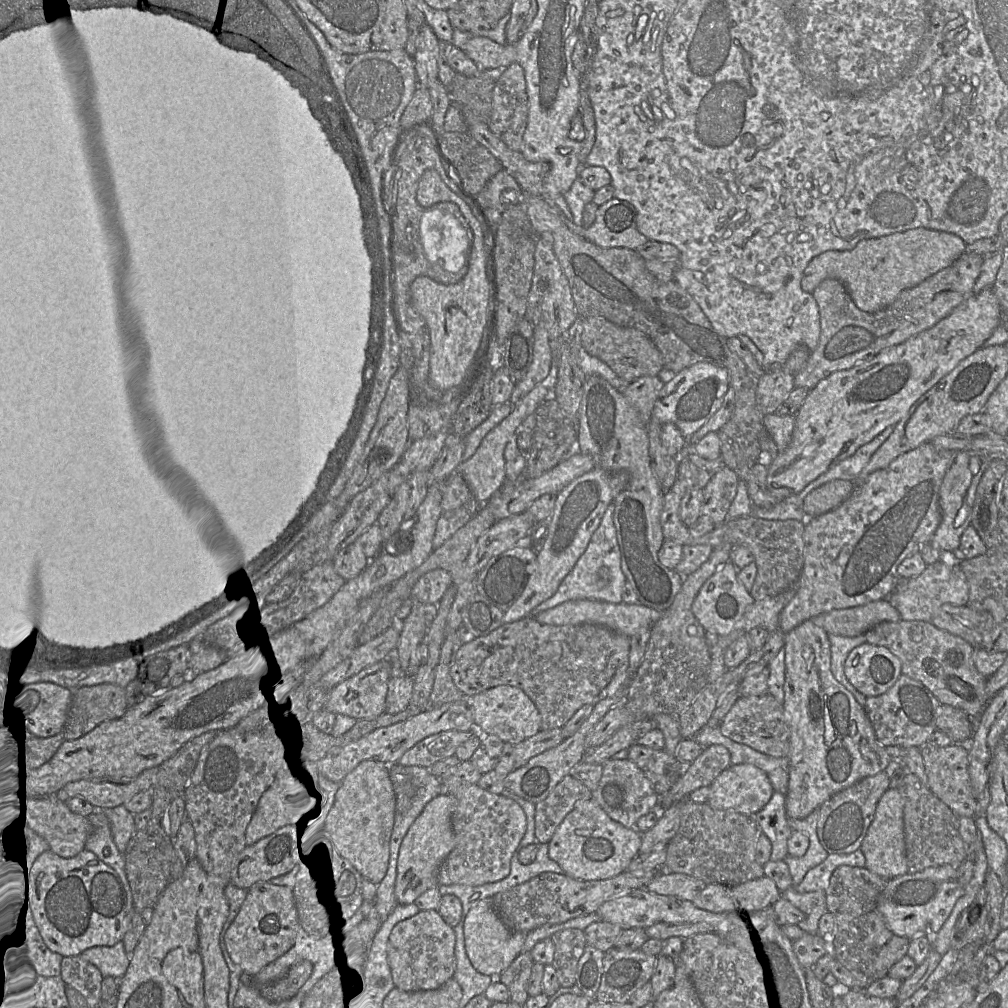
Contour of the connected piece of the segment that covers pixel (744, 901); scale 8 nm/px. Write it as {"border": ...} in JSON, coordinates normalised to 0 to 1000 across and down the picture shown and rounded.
{"border":[[[758,868],[730,880],[703,877],[687,896],[706,906],[755,907],[775,890],[769,875]]]}

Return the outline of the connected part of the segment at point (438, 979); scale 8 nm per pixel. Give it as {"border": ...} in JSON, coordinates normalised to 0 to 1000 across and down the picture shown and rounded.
{"border":[[[434,903],[416,904],[393,917],[384,935],[384,957],[390,981],[401,984],[432,982],[449,969],[451,926]]]}

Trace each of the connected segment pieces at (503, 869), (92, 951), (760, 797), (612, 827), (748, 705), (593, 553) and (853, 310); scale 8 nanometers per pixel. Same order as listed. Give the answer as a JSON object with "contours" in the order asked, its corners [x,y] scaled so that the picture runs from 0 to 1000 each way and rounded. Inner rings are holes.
{"contours":[[[[473,777],[455,780],[438,778],[438,788],[450,790],[454,798],[448,809],[451,840],[435,862],[435,878],[476,879],[502,871],[506,866],[509,846],[522,825],[522,809],[517,800],[498,788],[476,782]]],[[[122,933],[112,938],[94,938],[87,940],[78,947],[86,954],[93,956],[102,970],[120,971],[129,956],[129,947],[123,940]]],[[[746,758],[724,759],[704,779],[702,798],[711,804],[748,810],[765,793],[768,783],[761,768]]],[[[586,792],[575,794],[553,820],[544,836],[544,848],[559,862],[560,867],[572,873],[600,873],[621,864],[632,849],[637,827],[607,813]]],[[[763,687],[754,690],[733,690],[714,717],[714,726],[721,732],[757,748],[777,752],[784,745],[784,722],[778,700]]],[[[606,498],[601,504],[593,524],[587,530],[581,546],[572,556],[568,564],[559,574],[551,589],[530,603],[527,612],[564,595],[586,594],[609,599],[618,598],[617,588],[622,574],[616,564],[616,549],[608,518],[609,504],[609,499]],[[598,562],[605,566],[604,576],[599,576],[594,571],[593,566]]],[[[956,251],[944,263],[933,268],[912,283],[895,289],[885,302],[868,311],[853,308],[837,282],[832,278],[827,276],[816,278],[806,290],[812,302],[813,313],[814,330],[813,340],[810,346],[805,349],[797,366],[788,372],[789,384],[798,384],[805,387],[824,370],[842,366],[871,351],[876,346],[894,341],[913,329],[926,324],[966,292],[966,284],[972,273],[975,259],[976,254],[974,253]]]]}

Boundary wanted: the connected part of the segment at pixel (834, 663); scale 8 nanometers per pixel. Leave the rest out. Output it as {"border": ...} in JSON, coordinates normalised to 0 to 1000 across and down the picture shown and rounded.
{"border":[[[821,630],[824,644],[824,667],[827,673],[835,679],[850,694],[850,696],[857,701],[859,697],[859,690],[849,685],[841,676],[837,668],[837,660],[839,653],[844,645],[859,637],[856,630],[847,632],[838,632],[833,630]]]}

